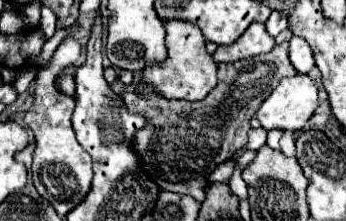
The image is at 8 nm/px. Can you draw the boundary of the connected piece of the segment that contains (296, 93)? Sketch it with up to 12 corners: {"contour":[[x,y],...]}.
{"contour":[[309,76],[283,78],[257,110],[265,130],[301,130],[317,110]]}

